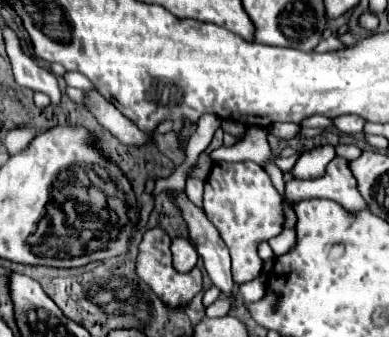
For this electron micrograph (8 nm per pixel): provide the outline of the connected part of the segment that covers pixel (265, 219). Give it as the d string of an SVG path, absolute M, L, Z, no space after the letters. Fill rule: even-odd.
M213 162L205 182L203 210L231 252L235 284L255 280L263 270L263 262L257 256L257 246L259 242L277 236L283 230L285 218L283 200L273 188L265 168L255 162Z

